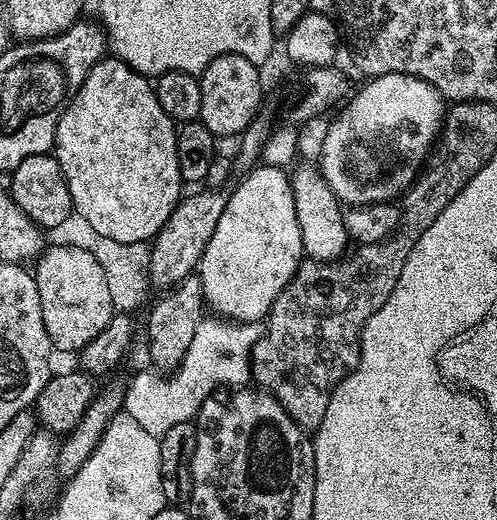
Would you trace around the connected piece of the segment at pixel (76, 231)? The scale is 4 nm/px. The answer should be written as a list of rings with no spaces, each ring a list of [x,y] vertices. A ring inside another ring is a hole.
[[[73,212],[66,222],[62,224],[61,233],[64,234],[63,241],[69,246],[76,246],[89,250],[94,256],[96,256],[97,262],[105,270],[105,280],[108,282],[108,292],[111,293],[112,304],[115,313],[135,313],[135,309],[141,304],[146,290],[149,289],[149,262],[150,253],[149,245],[144,242],[136,243],[122,243],[116,240],[110,240],[106,236],[100,236],[96,233],[92,224],[88,224],[88,220],[85,220],[84,216],[80,216],[77,212]]]

